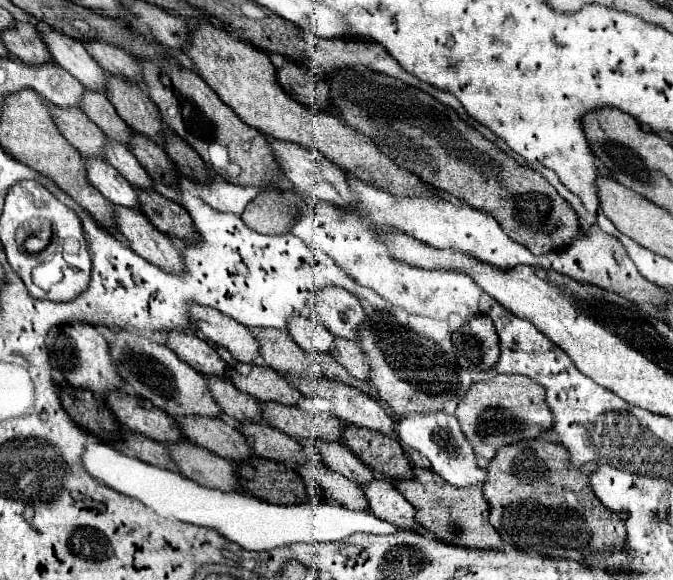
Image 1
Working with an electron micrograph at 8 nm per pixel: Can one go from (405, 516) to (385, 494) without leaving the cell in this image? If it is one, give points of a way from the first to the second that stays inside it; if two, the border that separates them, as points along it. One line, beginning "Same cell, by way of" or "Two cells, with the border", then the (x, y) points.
Same cell, by way of (400, 501)

